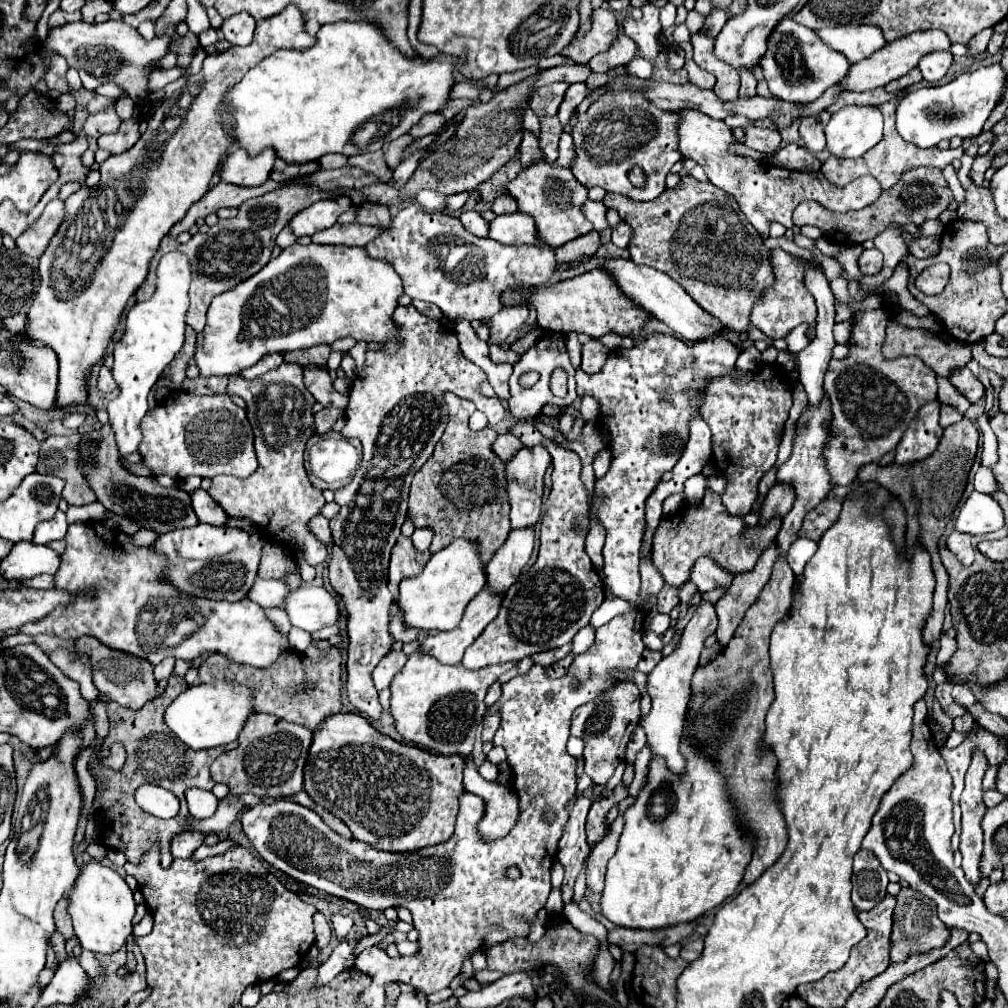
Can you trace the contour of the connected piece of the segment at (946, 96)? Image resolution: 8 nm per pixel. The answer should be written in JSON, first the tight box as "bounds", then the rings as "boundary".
{"bounds":[895,64,1007,148],"boundary":[[[999,64],[977,68],[975,72],[961,74],[943,86],[925,86],[905,94],[895,110],[895,126],[903,140],[913,142],[921,148],[939,144],[941,140],[951,140],[953,136],[967,138],[977,136],[987,122],[987,116],[997,104],[1007,82],[1007,74]]]}

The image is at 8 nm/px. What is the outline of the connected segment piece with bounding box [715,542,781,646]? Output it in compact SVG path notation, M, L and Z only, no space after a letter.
M773 542L757 560L755 568L739 574L733 578L731 588L725 592L725 596L721 600L717 600L715 608L719 614L719 628L715 632L717 640L725 646L729 642L729 638L733 636L733 630L737 628L737 622L745 616L745 610L749 608L749 604L759 596L759 592L763 590L763 586L769 580L771 568L775 564L775 560L779 558L779 548Z

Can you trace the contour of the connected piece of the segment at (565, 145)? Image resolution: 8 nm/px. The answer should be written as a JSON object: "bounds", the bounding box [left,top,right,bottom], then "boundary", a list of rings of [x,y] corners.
{"bounds":[559,130,573,168],"boundary":[[[563,130],[563,134],[561,134],[561,138],[559,138],[559,162],[561,162],[561,166],[565,166],[565,168],[571,168],[569,166],[569,162],[573,162],[573,138],[571,138],[571,134],[569,132],[565,132]]]}

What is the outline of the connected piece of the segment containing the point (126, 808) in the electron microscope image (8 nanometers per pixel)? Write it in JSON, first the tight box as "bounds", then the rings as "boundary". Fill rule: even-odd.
{"bounds":[91,676,227,868],"boundary":[[[171,676],[169,684],[165,688],[165,694],[161,698],[157,698],[155,702],[145,704],[145,708],[129,710],[129,708],[119,706],[117,702],[109,702],[109,706],[107,706],[109,736],[105,738],[105,746],[101,750],[103,754],[99,754],[99,758],[109,756],[109,748],[113,742],[121,742],[125,746],[127,760],[119,772],[105,768],[105,766],[95,766],[95,770],[91,772],[97,780],[107,784],[107,788],[99,790],[99,794],[97,794],[99,836],[105,840],[107,848],[125,852],[127,860],[133,864],[139,864],[139,858],[145,854],[145,850],[153,841],[159,844],[161,868],[167,868],[173,862],[171,852],[169,852],[169,842],[171,842],[173,834],[179,834],[185,830],[185,820],[189,816],[183,792],[187,786],[211,790],[215,786],[215,782],[209,776],[209,766],[221,752],[227,750],[225,746],[211,748],[211,750],[185,750],[185,746],[181,746],[181,742],[177,742],[177,738],[173,738],[173,734],[169,734],[169,730],[165,730],[165,724],[161,722],[165,706],[169,706],[169,702],[185,690],[187,690],[187,684],[183,684],[181,678]],[[141,784],[155,784],[155,786],[161,786],[161,788],[173,792],[181,802],[179,814],[175,818],[163,820],[163,818],[155,818],[153,814],[147,814],[145,810],[141,810],[133,798],[133,792]]]}

